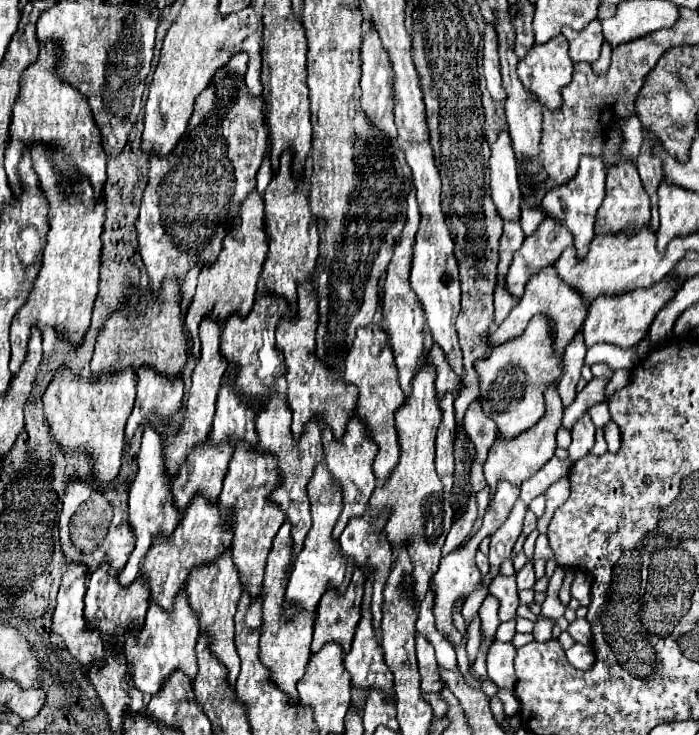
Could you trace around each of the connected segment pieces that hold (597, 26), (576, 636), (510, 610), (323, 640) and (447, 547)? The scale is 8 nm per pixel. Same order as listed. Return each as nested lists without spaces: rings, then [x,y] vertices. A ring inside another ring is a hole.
[[[599,18],[589,22],[579,32],[569,26],[563,26],[561,34],[567,36],[567,40],[569,40],[569,54],[571,54],[573,62],[595,62],[599,58],[601,46],[605,42]]]
[[[577,618],[569,628],[567,632],[573,636],[573,640],[577,644],[583,644],[583,646],[591,646],[591,630],[589,630],[589,622],[585,618]]]
[[[499,574],[487,586],[487,590],[499,598],[500,608],[498,616],[501,622],[516,620],[517,608],[519,607],[519,599],[517,595],[517,588],[515,588],[515,576],[503,576]]]
[[[353,572],[353,580],[347,588],[345,594],[335,596],[335,592],[329,592],[327,596],[323,596],[323,600],[317,606],[315,612],[315,624],[313,624],[313,642],[311,642],[311,654],[319,652],[327,642],[335,642],[343,648],[343,652],[351,650],[351,642],[355,636],[355,628],[359,622],[359,606],[361,606],[361,598],[363,598],[363,572]]]
[[[470,494],[467,512],[465,512],[459,520],[454,521],[441,549],[442,557],[452,552],[465,540],[471,532],[475,520],[477,520],[477,514],[477,500],[475,500],[475,494]]]

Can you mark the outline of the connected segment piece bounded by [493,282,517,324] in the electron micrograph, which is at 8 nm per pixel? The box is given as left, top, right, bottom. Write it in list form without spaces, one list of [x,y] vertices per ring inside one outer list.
[[[499,282],[497,290],[495,290],[495,304],[493,304],[495,306],[495,324],[501,324],[515,304],[517,304],[517,298],[509,298],[507,292],[501,290],[501,282]]]

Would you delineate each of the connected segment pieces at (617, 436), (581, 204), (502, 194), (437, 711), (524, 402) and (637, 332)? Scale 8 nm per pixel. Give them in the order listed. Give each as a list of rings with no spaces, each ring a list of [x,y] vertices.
[[[609,422],[605,426],[605,440],[609,444],[609,452],[615,454],[619,448],[621,448],[621,430],[617,428],[615,422]]]
[[[583,156],[581,160],[581,166],[579,166],[579,172],[575,178],[571,178],[567,184],[563,186],[557,186],[557,188],[551,188],[547,190],[547,194],[543,196],[541,200],[541,208],[543,212],[561,222],[563,226],[569,228],[569,232],[573,234],[575,238],[575,250],[577,250],[577,258],[583,258],[587,254],[587,248],[589,248],[589,242],[593,238],[593,224],[595,224],[595,214],[601,206],[605,198],[605,164],[599,158],[593,158],[593,156]]]
[[[503,128],[497,140],[491,144],[491,198],[503,220],[519,220],[521,188],[517,180],[515,154],[511,150],[511,140],[507,128]]]
[[[438,692],[423,693],[425,701],[430,705],[436,717],[442,717],[447,712],[447,705],[441,700]]]
[[[535,316],[519,338],[491,348],[489,356],[475,362],[475,370],[479,374],[481,408],[495,420],[499,436],[511,438],[531,428],[543,416],[543,388],[551,380],[559,380],[561,374],[561,356],[551,352],[551,324],[547,324],[547,316]]]
[[[661,280],[659,284],[653,284],[649,288],[635,288],[623,296],[615,296],[615,300],[595,300],[583,324],[585,346],[591,348],[601,342],[613,344],[623,350],[637,346],[637,342],[647,334],[647,328],[651,326],[655,314],[663,308],[663,304],[667,304],[667,296],[671,296],[671,292],[667,292],[667,284],[663,284]]]

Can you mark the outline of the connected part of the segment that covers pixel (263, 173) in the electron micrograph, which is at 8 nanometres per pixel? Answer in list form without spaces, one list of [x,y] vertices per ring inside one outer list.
[[[267,160],[261,164],[261,168],[259,168],[259,176],[257,176],[257,192],[259,194],[263,194],[265,192],[265,188],[269,186],[269,180],[271,180],[273,176],[271,176],[271,170],[267,168]]]

